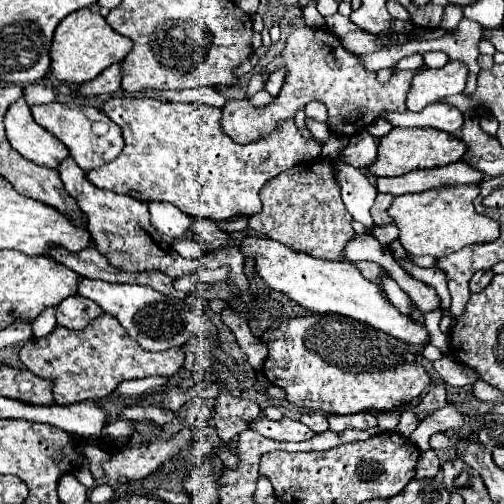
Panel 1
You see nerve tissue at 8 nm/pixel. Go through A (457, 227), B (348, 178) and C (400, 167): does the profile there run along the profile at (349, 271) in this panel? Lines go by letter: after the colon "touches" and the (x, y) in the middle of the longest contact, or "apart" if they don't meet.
A: apart
B: apart
C: apart

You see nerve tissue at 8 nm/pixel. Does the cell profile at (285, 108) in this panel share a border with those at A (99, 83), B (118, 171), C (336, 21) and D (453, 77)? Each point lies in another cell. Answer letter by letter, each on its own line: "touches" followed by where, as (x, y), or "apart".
A: apart
B: touches (255, 139)
C: touches (331, 31)
D: touches (408, 91)

